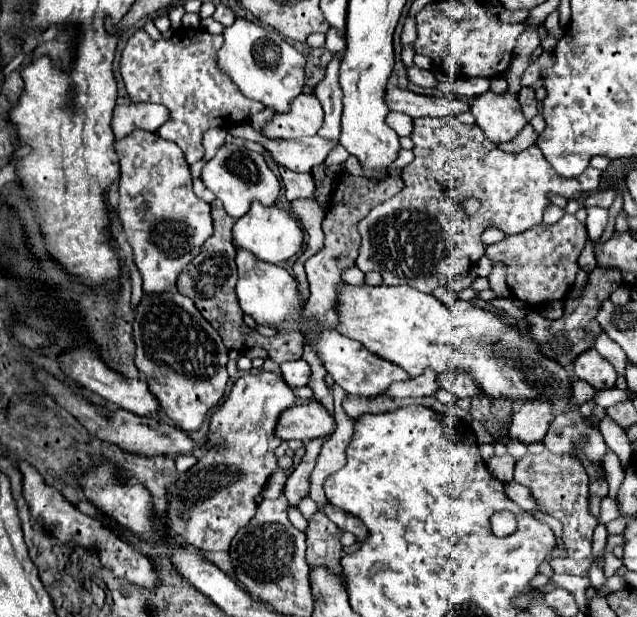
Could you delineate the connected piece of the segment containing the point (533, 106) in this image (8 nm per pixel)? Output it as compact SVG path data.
M521 89L519 91L519 103L523 107L523 113L527 117L527 121L531 121L537 115L537 97L535 97L535 89Z

